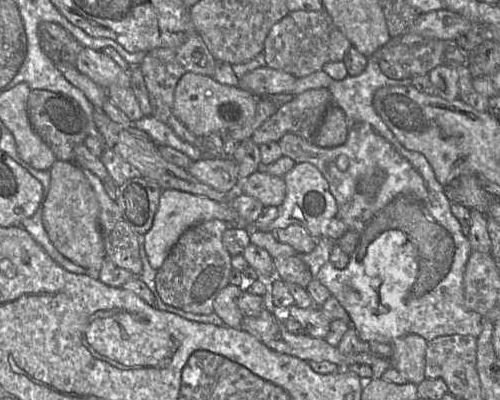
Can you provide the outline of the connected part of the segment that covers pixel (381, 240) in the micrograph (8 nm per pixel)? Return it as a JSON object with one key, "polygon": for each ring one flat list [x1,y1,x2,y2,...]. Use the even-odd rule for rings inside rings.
{"polygon":[[368,60,365,70,358,76,347,76,342,80,333,80,329,85,328,89,333,97,333,104,339,106,345,114,347,124,347,140,343,145,336,146,333,148,322,148,313,143,313,141,305,140,295,134,287,133,280,140,279,145,283,156,291,158,296,164,307,162,314,165,326,179,329,184,329,189,334,197,337,204,337,218,340,219,347,227,348,230,355,231,358,234,358,242,350,255,348,265,344,269,337,269,329,261,330,251,337,241,330,240,328,238,320,238,316,242,316,247,309,253,297,253,294,248,286,243,281,243,276,240,271,232,261,231,247,227,250,229,249,239,250,243,265,249,272,258,280,255,293,256,298,255,310,268,311,275,317,279,322,285,324,285,334,296,340,305,346,310,350,316,351,326,355,328,359,337,366,342,380,342,385,344,391,344,395,339,407,335,417,334,423,337,427,342,441,336,448,336,454,334,471,335,476,338,482,332,482,316,476,312,466,309,464,305,464,290,463,290,463,279,465,268,472,252,471,244,466,235,462,232,460,222,451,212,451,202,446,197,443,186,438,182,435,177,434,171,428,162,428,160,421,153,407,150,402,144,396,139,390,129,383,122,381,117,376,113,373,107,373,96,375,92,383,87,399,87,399,86,411,86,412,79,394,80,386,77,378,62,375,60],[344,155,348,158,348,167,345,171,339,170,337,167,337,158],[359,182,366,184,376,185,376,195,374,198,369,198,357,191,357,185]]}

